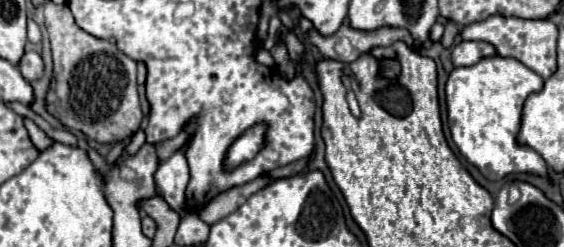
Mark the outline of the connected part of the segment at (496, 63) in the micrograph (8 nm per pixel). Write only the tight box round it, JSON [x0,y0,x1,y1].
[445,54,547,180]

